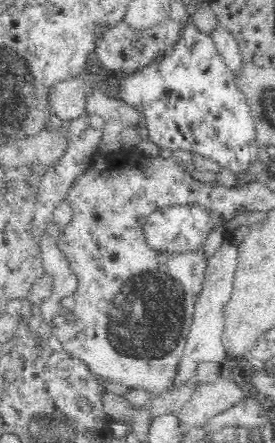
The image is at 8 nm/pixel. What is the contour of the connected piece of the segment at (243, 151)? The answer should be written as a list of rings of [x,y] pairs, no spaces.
[[[188,16],[182,20],[180,37],[172,49],[157,57],[137,72],[118,75],[118,93],[115,97],[126,105],[136,106],[142,112],[150,140],[168,150],[186,150],[216,161],[222,169],[244,172],[259,159],[255,121],[244,94],[238,89],[235,74],[222,61],[212,38],[202,32],[198,20]]]

